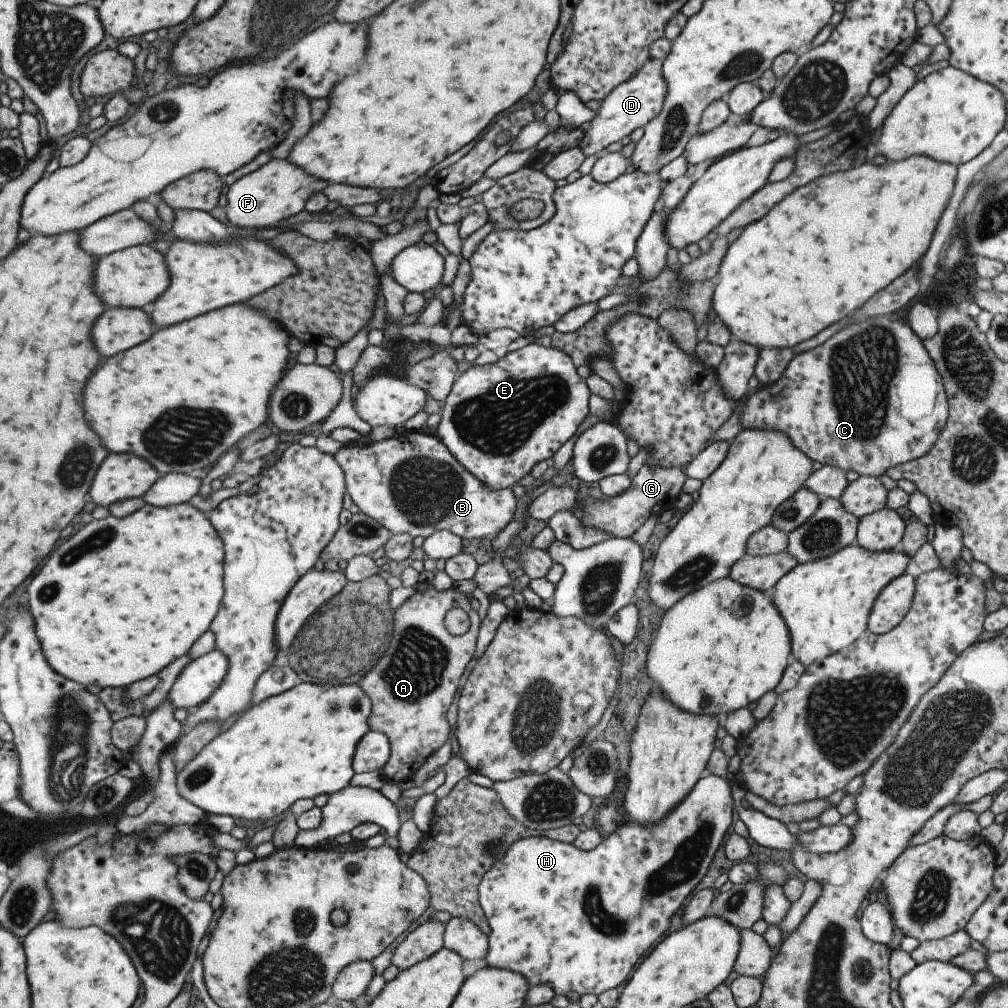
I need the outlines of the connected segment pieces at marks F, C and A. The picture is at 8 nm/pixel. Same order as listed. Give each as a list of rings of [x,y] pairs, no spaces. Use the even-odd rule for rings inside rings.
[[[270,159],[257,170],[243,175],[228,186],[225,204],[225,216],[229,224],[242,229],[259,230],[275,227],[277,222],[295,216],[303,210],[308,198],[329,186],[329,182],[319,180],[305,170],[291,164],[287,159]]]
[[[888,316],[859,320],[839,330],[823,344],[794,355],[781,378],[766,387],[758,386],[757,392],[745,398],[739,416],[742,428],[781,432],[807,458],[825,466],[853,470],[861,476],[873,478],[884,474],[889,467],[927,454],[948,417],[948,400],[941,377],[923,347],[922,340],[911,332],[906,322],[893,322]],[[899,356],[905,356],[901,372],[897,372]]]
[[[417,582],[413,586],[415,593],[399,605],[392,614],[393,634],[390,634],[389,646],[385,654],[377,660],[377,664],[366,671],[358,685],[371,702],[371,714],[367,718],[369,731],[385,734],[389,742],[389,758],[383,765],[383,776],[386,781],[401,784],[414,775],[414,772],[425,762],[425,759],[447,742],[449,724],[447,723],[447,708],[457,692],[459,678],[474,654],[480,619],[469,606],[469,597],[457,592],[451,587],[445,590],[435,590],[431,583]],[[449,608],[467,610],[469,630],[463,636],[451,636],[443,626],[443,616]]]

